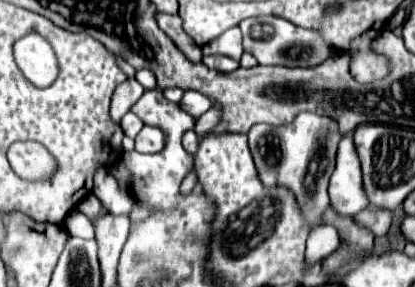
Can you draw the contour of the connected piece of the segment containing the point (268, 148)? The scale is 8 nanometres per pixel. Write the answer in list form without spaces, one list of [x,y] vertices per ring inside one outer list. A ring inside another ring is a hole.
[[[301,112],[291,124],[285,126],[257,124],[249,130],[247,136],[249,150],[255,160],[259,178],[263,180],[263,186],[279,184],[291,190],[295,202],[299,204],[299,210],[303,212],[303,216],[307,216],[307,222],[311,224],[311,230],[317,228],[321,224],[323,212],[327,212],[329,208],[327,184],[335,168],[335,152],[341,140],[335,120],[313,112]]]

